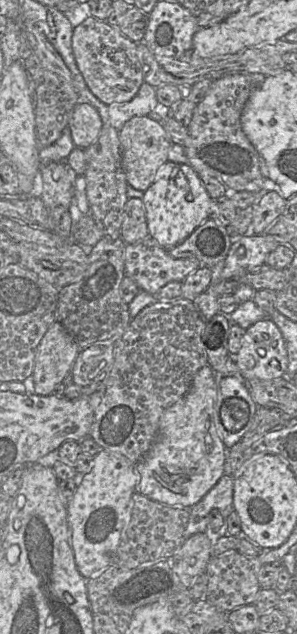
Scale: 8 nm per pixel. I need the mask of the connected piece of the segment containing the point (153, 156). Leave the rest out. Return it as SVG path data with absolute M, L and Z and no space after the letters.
M136 116L128 120L119 131L119 139L126 180L134 189L145 192L154 182L159 168L168 161L173 143L164 127L148 116Z

